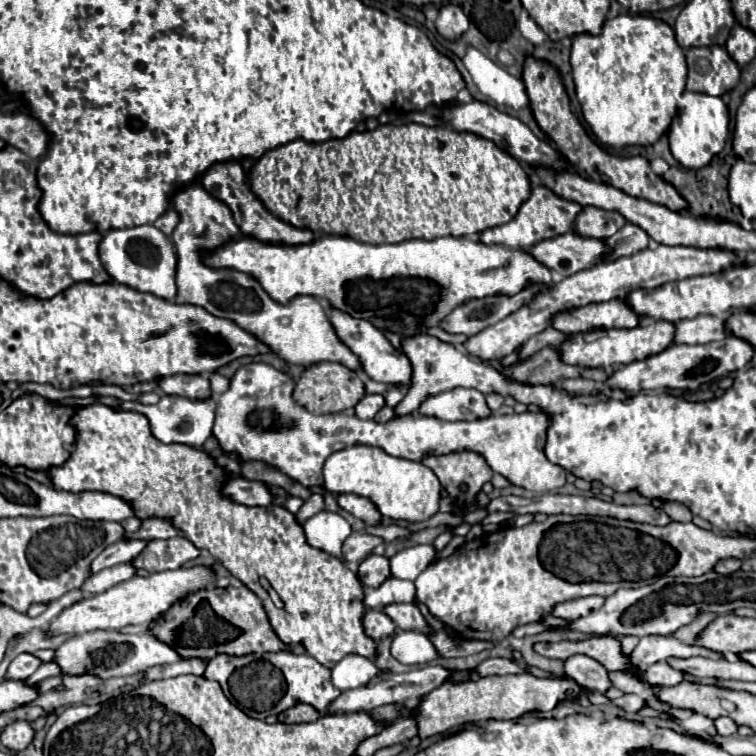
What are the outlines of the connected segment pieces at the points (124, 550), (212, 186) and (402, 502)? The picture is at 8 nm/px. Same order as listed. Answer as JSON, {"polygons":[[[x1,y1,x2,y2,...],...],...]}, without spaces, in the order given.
{"polygons":[[[118,540,110,548,104,548,94,558,94,564,90,564,90,572,98,574,104,568,110,568,122,562,132,562,144,550,144,546,146,546,144,540]],[[228,160,226,164,214,164,214,168,210,168,210,172,206,172,206,176,202,176,200,180,202,180,202,186,212,196,222,200,232,210,234,220,240,226,244,236,258,236,258,240,282,240,282,244,306,244,306,240,314,240,314,234,310,230,298,230,298,228,282,222,280,218,272,216,262,206,262,202,250,192,240,162]],[[350,446,334,452,324,464,324,488,332,494,358,494,370,498,382,516,408,522,424,522,438,512,440,482,422,462,390,456,376,446]]]}

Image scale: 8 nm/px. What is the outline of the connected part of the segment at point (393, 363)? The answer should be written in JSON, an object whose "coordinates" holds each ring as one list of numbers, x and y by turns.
{"coordinates":[[328,306,328,318,336,328,340,340,360,358,366,376,370,376,376,382,394,384,396,388,404,388,406,384,410,384,410,360,406,360,406,354,388,342,382,330,374,328,368,320,354,320,354,316,346,316,346,312,334,312,334,308,330,306]]}

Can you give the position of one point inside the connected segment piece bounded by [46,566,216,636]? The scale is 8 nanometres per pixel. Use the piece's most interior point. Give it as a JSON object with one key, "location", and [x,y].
{"location":[137,601]}

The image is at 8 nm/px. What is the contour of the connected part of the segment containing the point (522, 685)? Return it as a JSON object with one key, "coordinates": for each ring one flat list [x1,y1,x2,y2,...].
{"coordinates":[[508,674,508,676,486,676,480,680,466,680,460,684,446,682,440,688,432,690,420,700,420,706,414,710,418,720,418,736,428,738,434,734,444,734,454,726,468,722,480,722,488,718,512,720,526,712,540,710,548,712,558,702,566,698,568,690,576,690,576,682,568,678,536,678,532,674]]}

